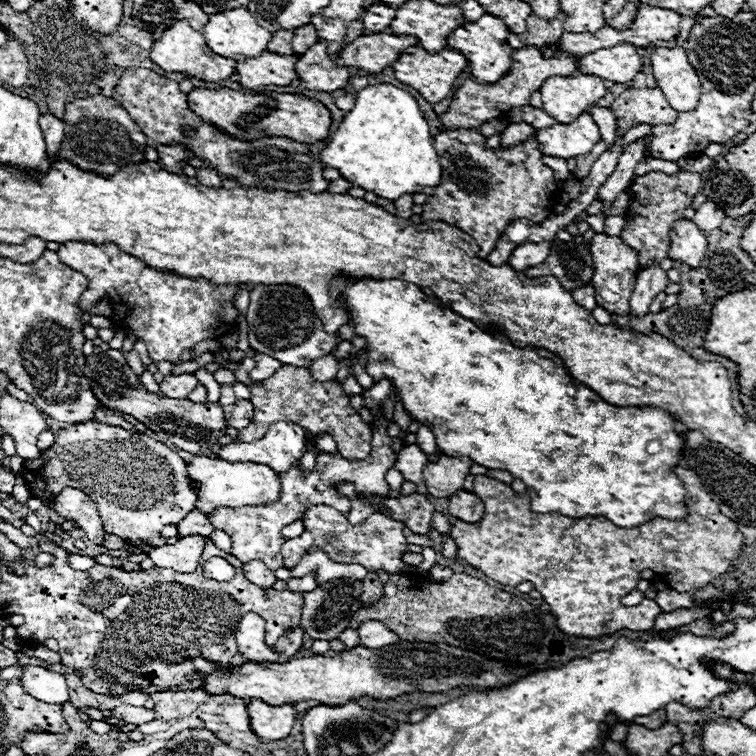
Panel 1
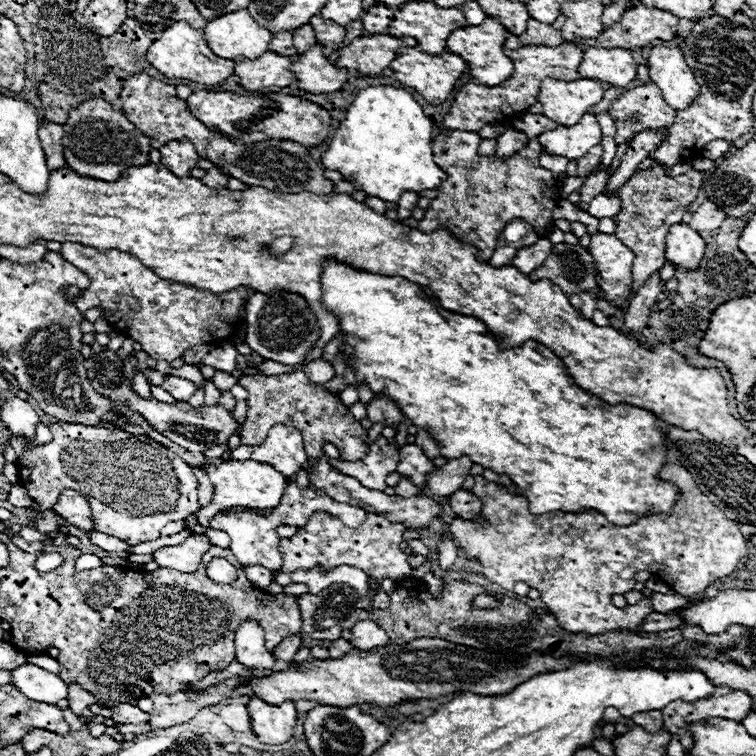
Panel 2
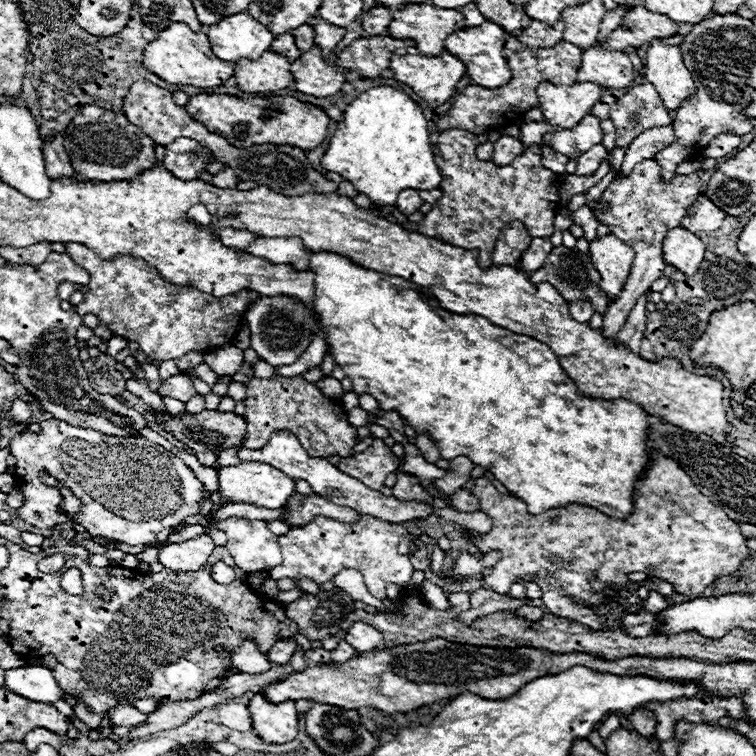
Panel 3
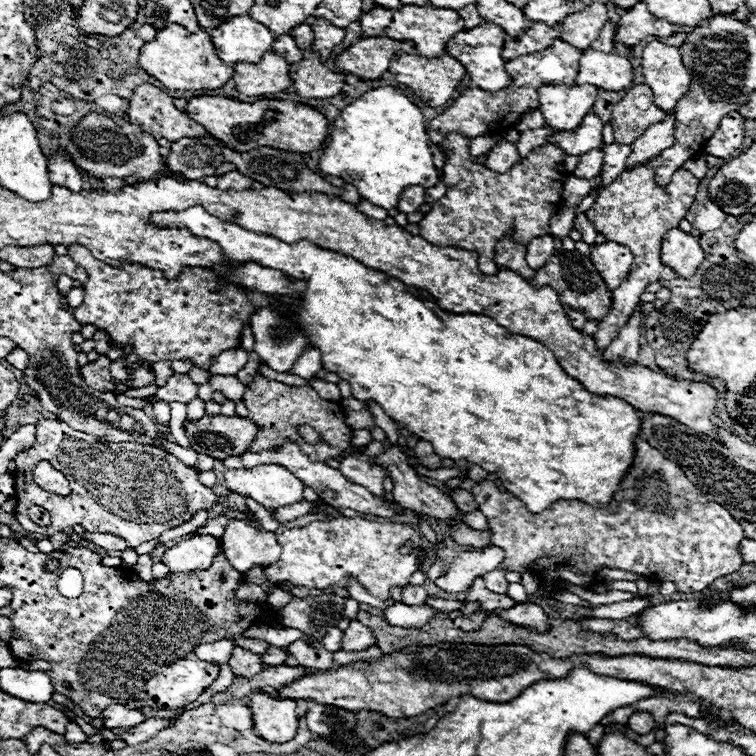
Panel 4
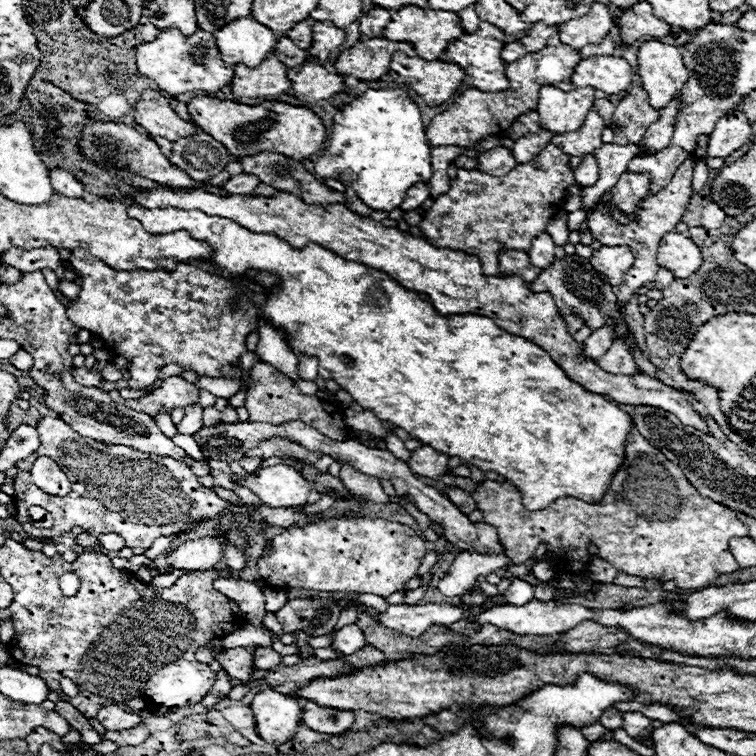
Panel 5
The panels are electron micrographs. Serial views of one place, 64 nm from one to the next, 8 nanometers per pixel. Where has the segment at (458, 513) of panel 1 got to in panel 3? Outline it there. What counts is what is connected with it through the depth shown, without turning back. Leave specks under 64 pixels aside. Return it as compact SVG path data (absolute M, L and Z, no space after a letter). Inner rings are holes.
M460 490L460 492L454 492L450 496L450 506L458 512L476 512L480 510L480 502L476 500L476 496L472 496L468 490Z

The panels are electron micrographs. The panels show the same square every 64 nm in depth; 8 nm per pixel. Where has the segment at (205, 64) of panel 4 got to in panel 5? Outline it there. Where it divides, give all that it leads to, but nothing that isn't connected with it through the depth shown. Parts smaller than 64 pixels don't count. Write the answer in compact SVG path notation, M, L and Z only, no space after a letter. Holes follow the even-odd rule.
M178 28L162 30L154 42L144 42L138 46L136 68L140 74L154 80L162 92L168 92L172 96L192 90L218 92L234 76L234 70L220 58L214 36L204 30L198 30L192 36L184 36Z

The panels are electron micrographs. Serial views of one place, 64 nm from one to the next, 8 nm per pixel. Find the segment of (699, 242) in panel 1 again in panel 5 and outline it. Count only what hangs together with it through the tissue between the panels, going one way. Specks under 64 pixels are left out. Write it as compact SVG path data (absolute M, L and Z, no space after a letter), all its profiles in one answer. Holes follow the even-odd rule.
M672 230L662 238L658 264L674 272L676 278L688 278L702 266L702 254L690 238Z

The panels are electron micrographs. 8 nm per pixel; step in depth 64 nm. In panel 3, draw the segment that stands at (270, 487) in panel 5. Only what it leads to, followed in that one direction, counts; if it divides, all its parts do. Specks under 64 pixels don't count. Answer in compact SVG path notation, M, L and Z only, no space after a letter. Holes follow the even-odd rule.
M240 462L236 466L220 466L218 486L220 486L220 498L224 500L224 504L244 502L244 504L254 504L264 508L282 508L288 496L292 496L292 492L296 490L296 484L290 476L262 462Z

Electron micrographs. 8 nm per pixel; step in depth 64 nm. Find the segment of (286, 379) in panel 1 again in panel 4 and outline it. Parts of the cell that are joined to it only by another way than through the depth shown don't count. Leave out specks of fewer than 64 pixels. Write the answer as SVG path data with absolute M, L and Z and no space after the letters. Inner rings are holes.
M254 376L252 384L248 384L248 388L246 388L242 402L248 408L248 418L260 428L256 432L256 438L250 442L250 452L262 452L262 450L280 446L286 438L292 438L298 442L300 450L310 460L324 462L324 460L334 458L334 456L344 456L346 450L350 448L352 428L346 424L342 408L334 402L320 398L318 392L310 384L288 386L288 384L282 384L276 380L266 380L262 376ZM294 424L312 426L320 436L320 444L306 444L302 440L302 436L298 434L298 430L294 428Z

